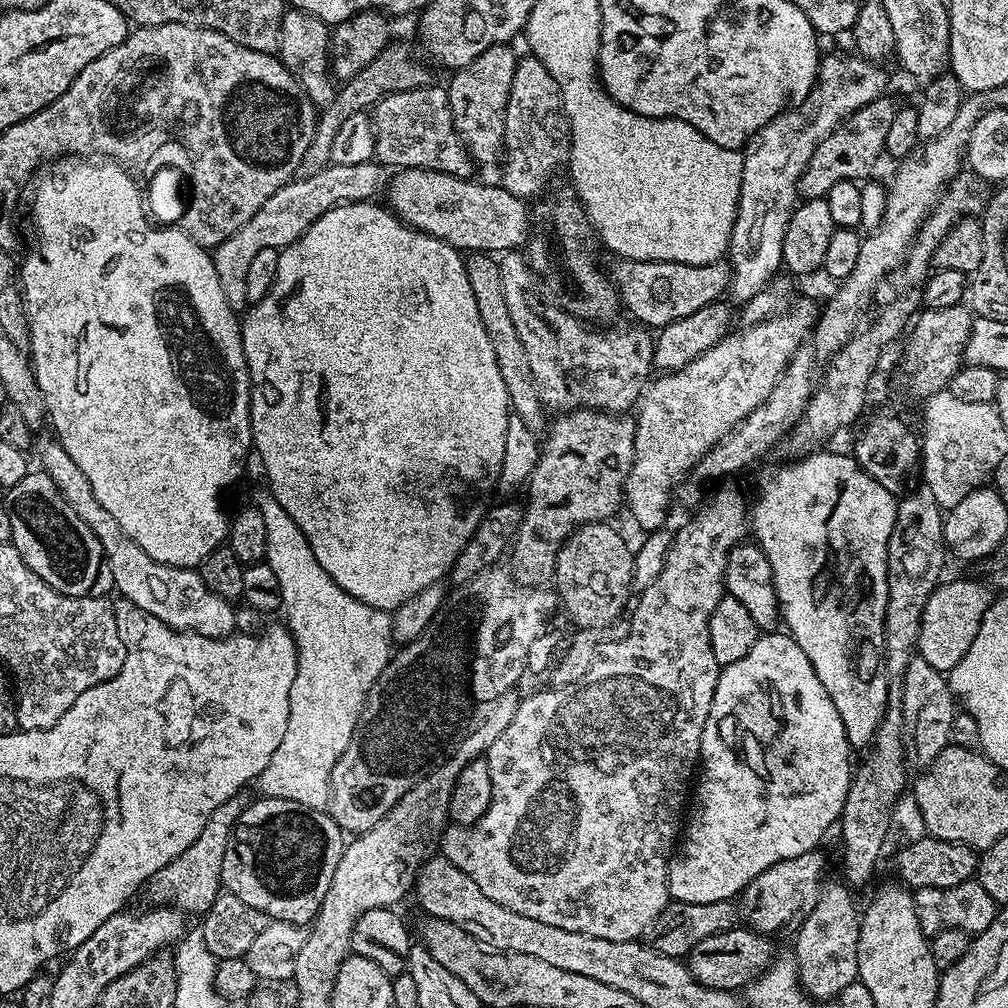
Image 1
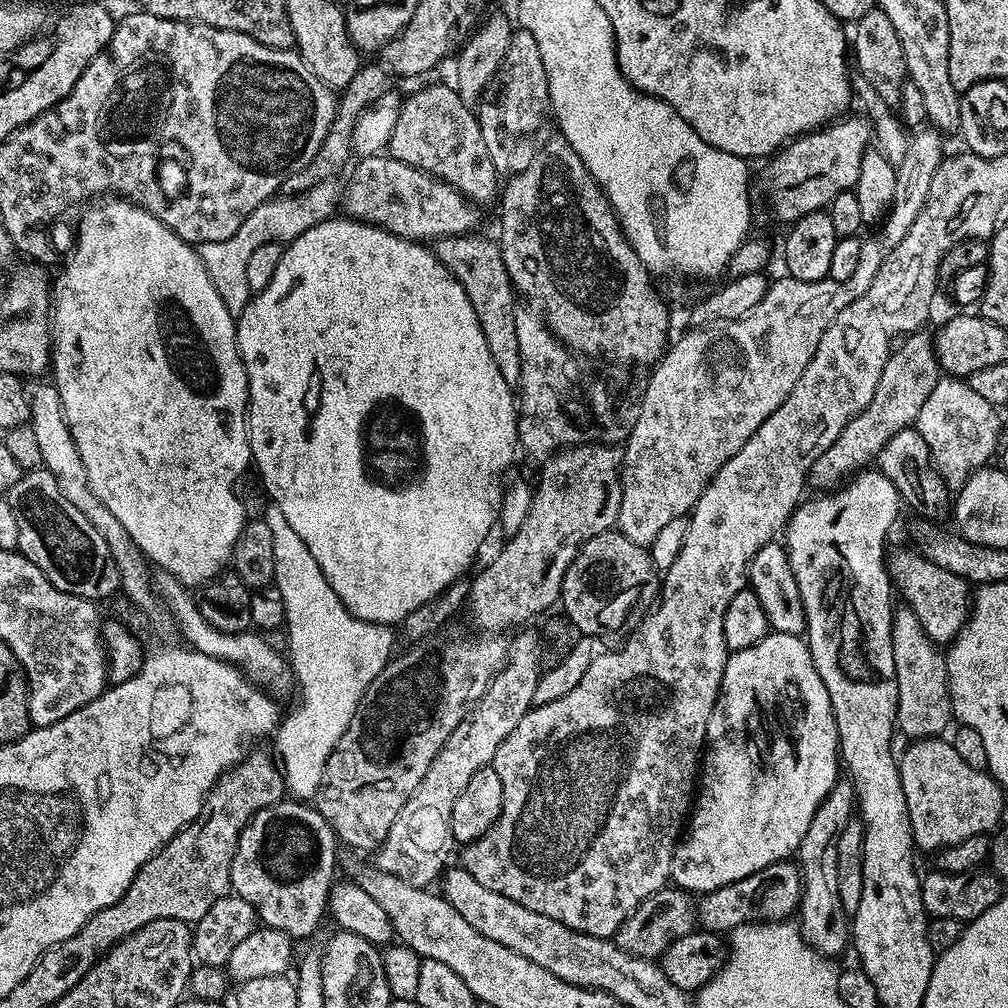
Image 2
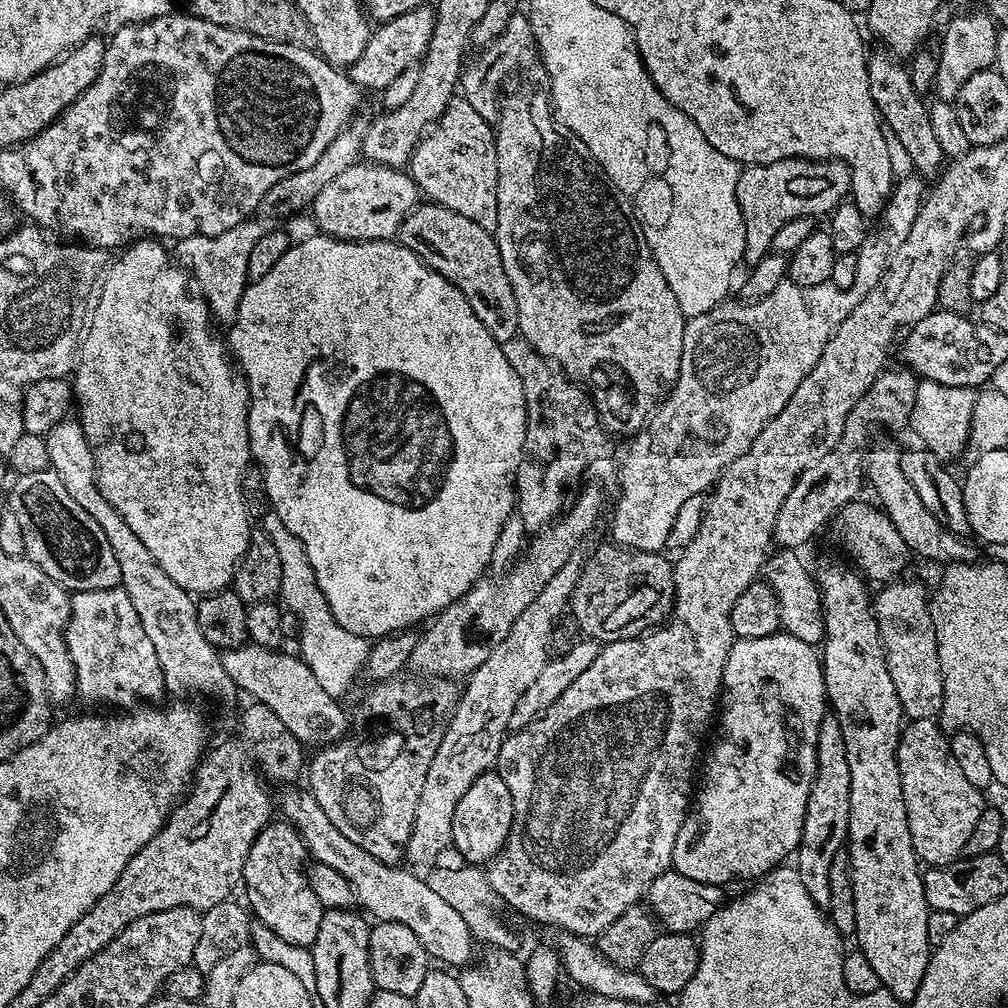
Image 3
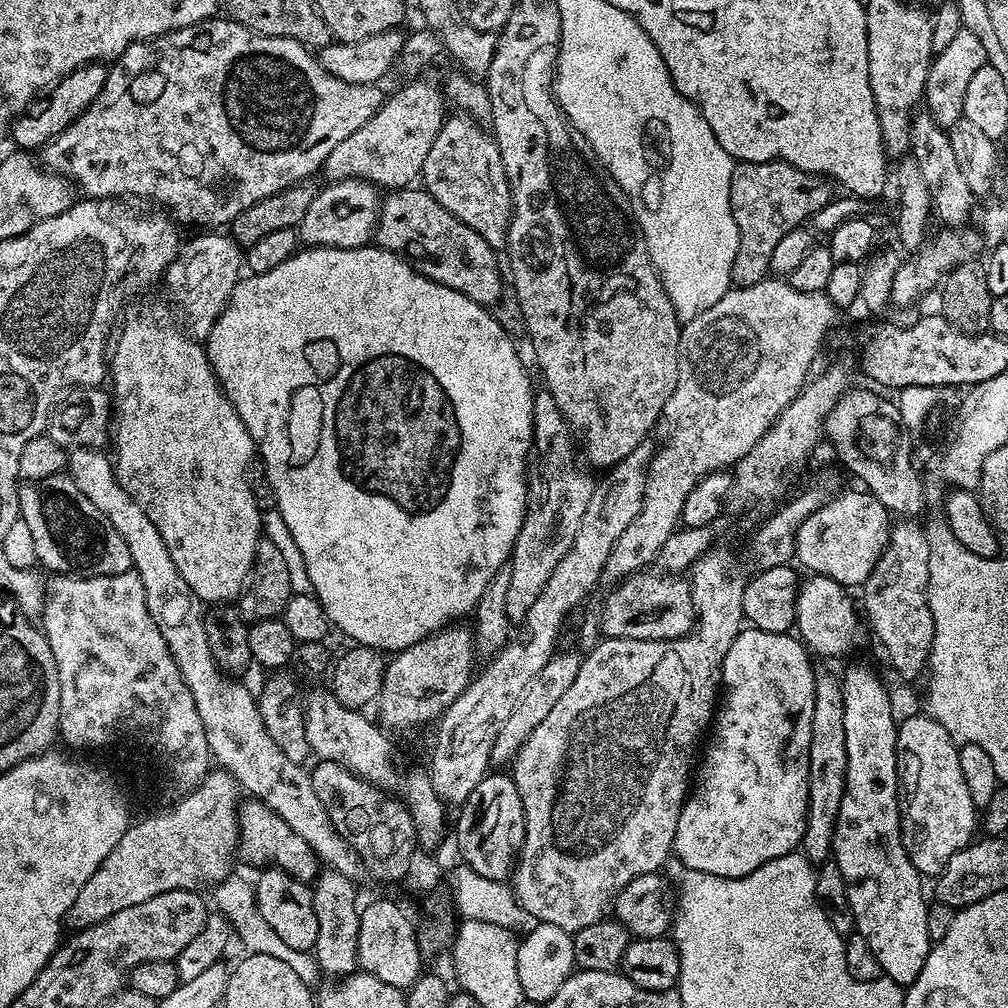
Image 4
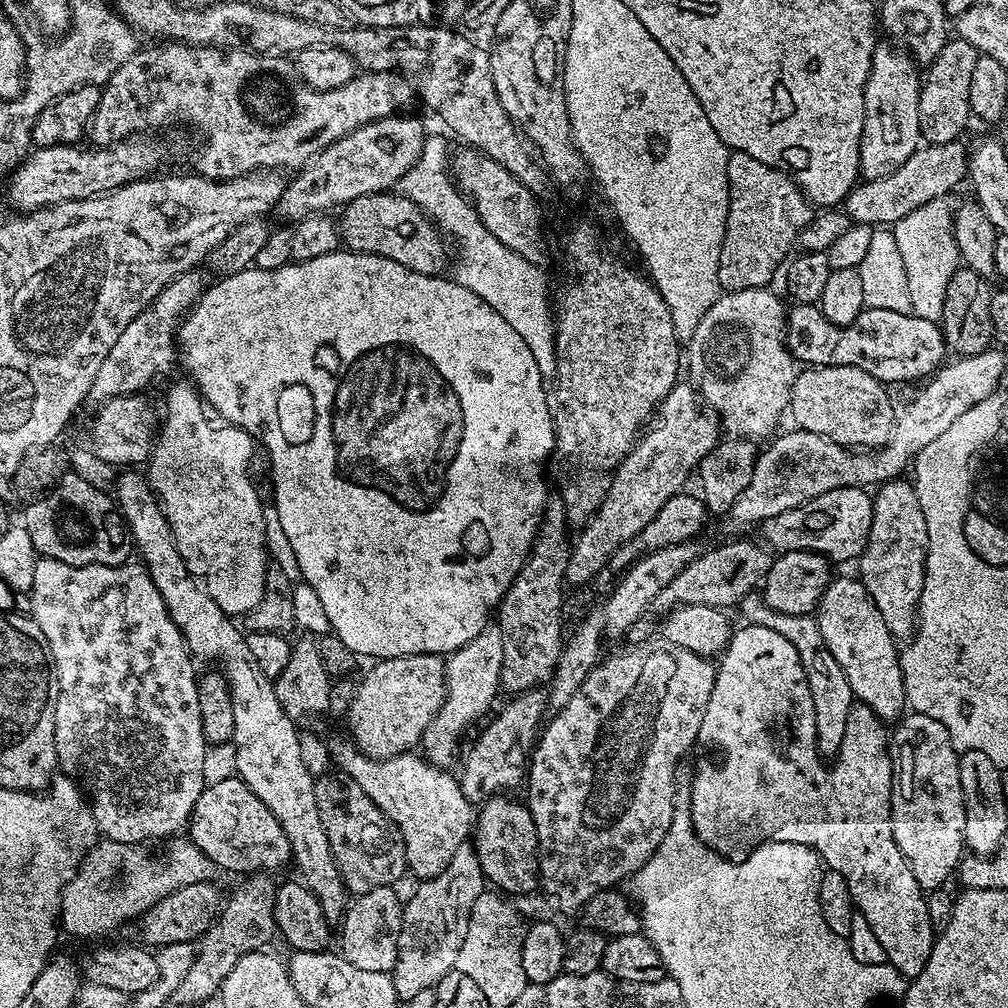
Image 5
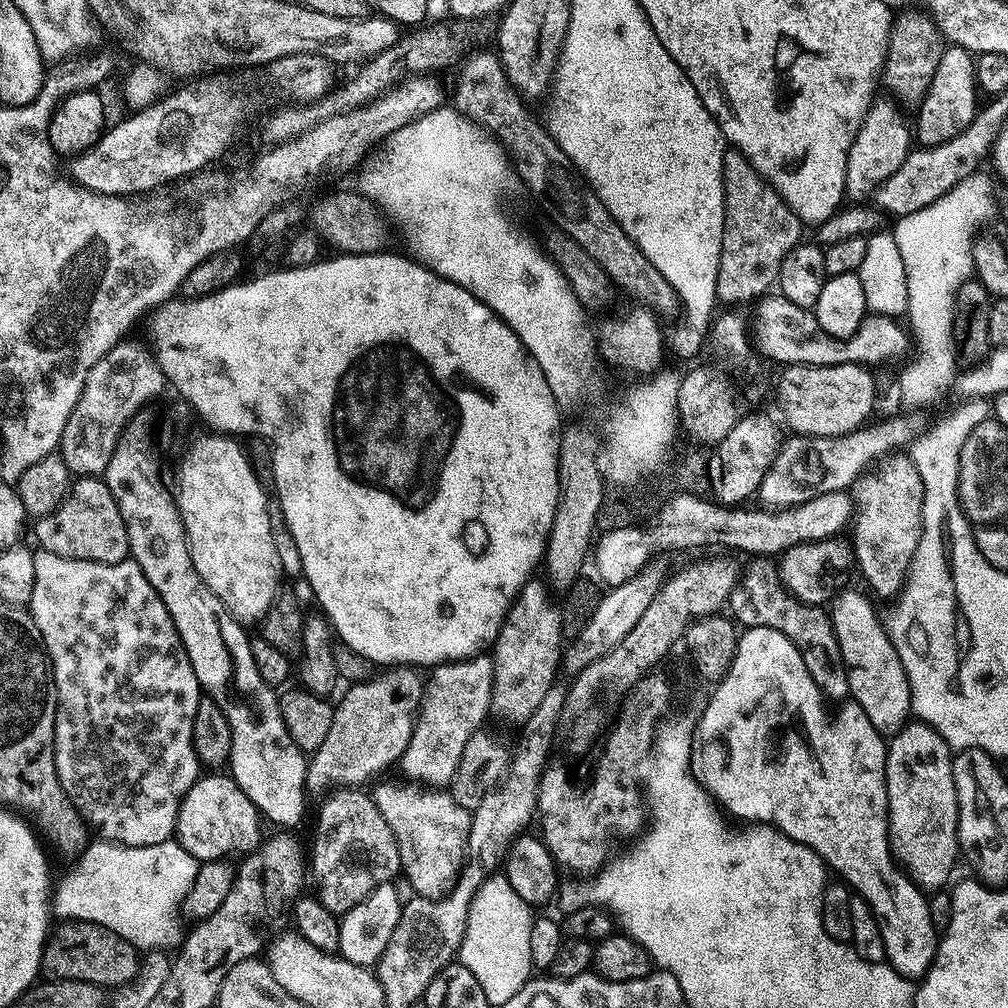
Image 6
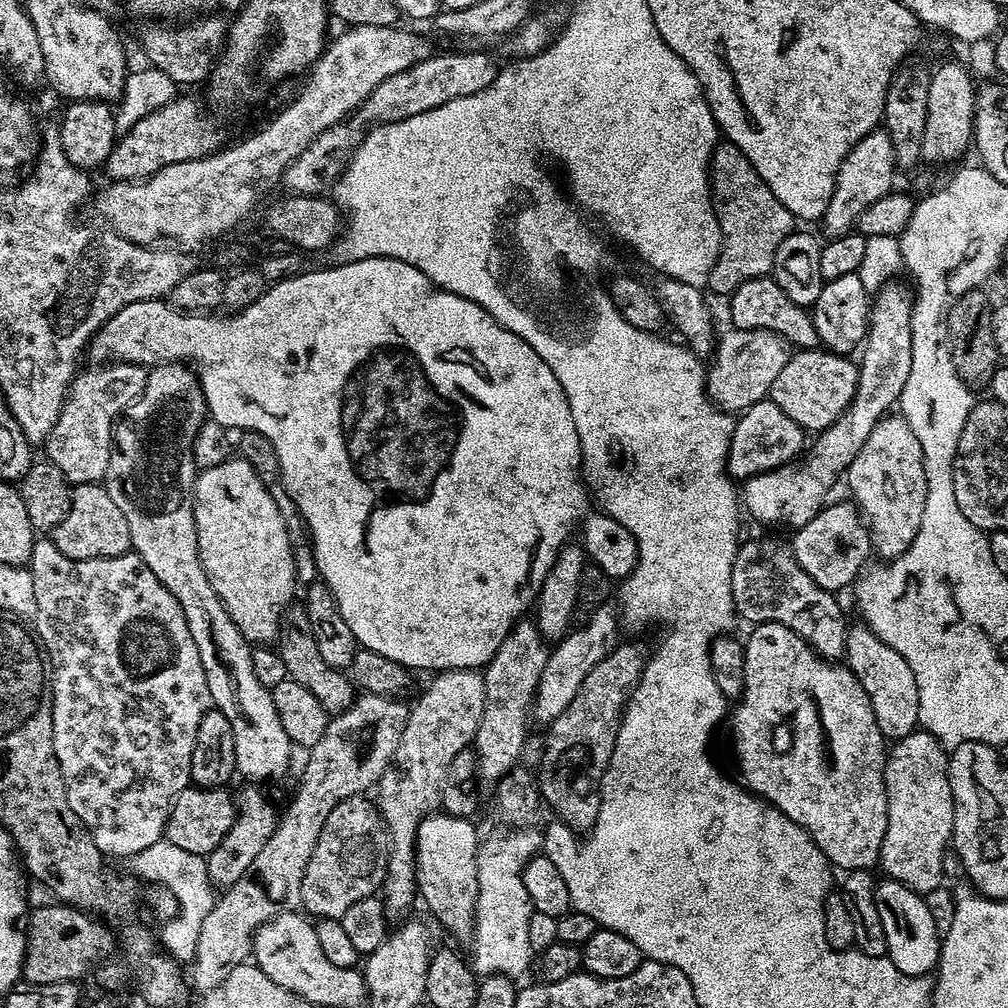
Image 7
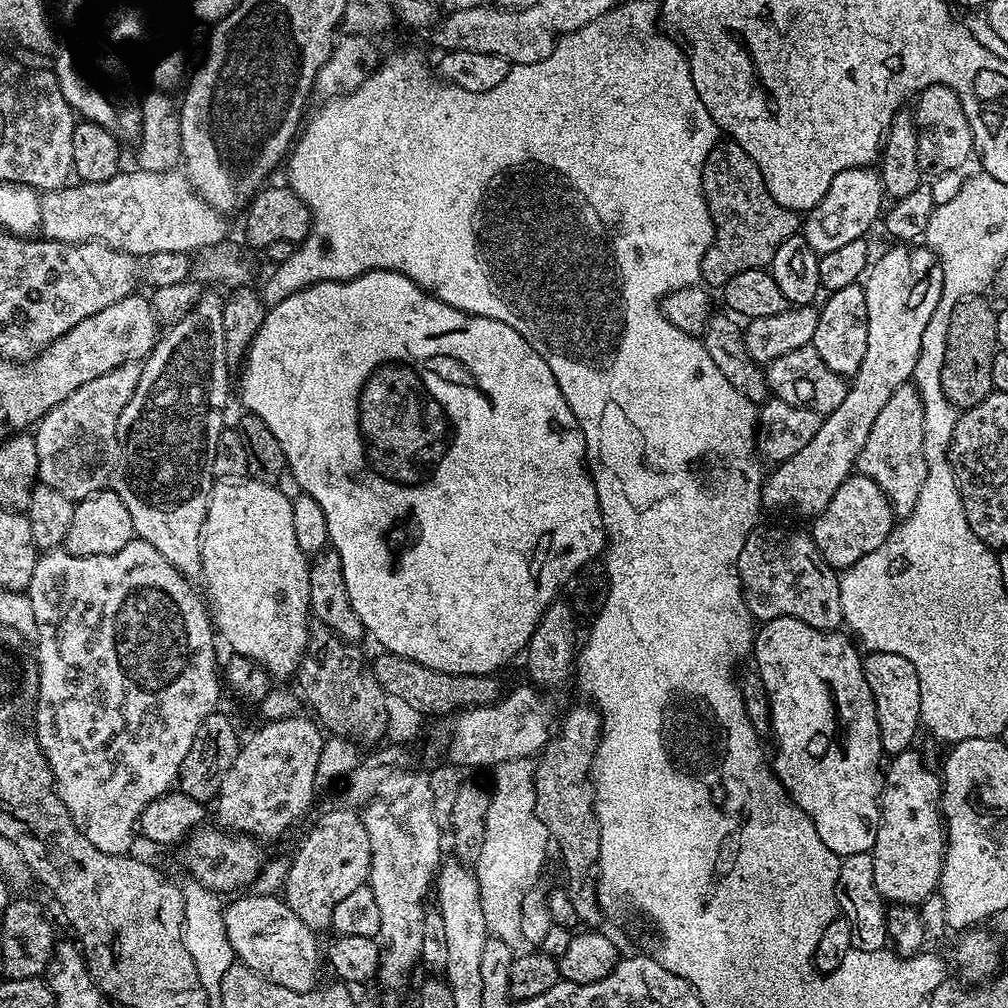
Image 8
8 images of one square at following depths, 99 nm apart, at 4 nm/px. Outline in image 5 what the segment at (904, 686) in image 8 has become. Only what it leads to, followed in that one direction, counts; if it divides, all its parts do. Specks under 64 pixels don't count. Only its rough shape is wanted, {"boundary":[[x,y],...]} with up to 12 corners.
{"boundary":[[855,575],[814,615],[853,697],[906,712],[901,649]]}

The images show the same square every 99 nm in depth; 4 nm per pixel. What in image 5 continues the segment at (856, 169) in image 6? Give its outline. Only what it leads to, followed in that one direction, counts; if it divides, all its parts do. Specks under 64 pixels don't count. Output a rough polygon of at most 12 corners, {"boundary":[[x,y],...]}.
{"boundary":[[877,43],[864,87],[860,176],[894,174],[922,144],[922,72]]}

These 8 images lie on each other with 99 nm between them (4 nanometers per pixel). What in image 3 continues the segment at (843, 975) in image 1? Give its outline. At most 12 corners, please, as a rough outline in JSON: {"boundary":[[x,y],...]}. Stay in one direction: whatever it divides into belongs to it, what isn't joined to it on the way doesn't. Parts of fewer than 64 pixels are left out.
{"boundary":[[835,714],[816,773],[794,867],[819,908],[850,826],[850,758]]}

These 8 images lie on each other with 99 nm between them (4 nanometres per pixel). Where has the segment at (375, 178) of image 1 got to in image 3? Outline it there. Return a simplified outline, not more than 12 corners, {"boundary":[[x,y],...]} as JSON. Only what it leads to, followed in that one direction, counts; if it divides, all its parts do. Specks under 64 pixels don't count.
{"boundary":[[249,218],[226,234],[175,241],[217,325],[236,320],[250,253],[270,230]]}

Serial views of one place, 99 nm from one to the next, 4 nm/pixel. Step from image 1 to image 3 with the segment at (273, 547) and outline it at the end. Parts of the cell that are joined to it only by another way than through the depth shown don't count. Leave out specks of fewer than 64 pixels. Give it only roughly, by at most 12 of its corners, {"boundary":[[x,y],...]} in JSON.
{"boundary":[[269,511],[279,599],[300,619],[300,659],[344,698],[363,673],[365,637],[338,626],[310,558]]}

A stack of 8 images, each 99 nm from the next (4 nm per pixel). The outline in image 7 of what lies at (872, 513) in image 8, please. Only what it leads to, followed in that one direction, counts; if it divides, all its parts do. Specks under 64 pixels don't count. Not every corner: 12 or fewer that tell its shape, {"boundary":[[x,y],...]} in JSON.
{"boundary":[[855,503],[795,529],[798,566],[833,594],[873,555]]}

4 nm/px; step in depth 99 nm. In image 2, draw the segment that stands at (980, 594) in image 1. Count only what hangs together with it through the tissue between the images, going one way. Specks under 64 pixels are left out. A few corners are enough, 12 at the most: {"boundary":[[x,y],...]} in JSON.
{"boundary":[[900,548],[895,591],[938,646],[970,615],[968,581]]}

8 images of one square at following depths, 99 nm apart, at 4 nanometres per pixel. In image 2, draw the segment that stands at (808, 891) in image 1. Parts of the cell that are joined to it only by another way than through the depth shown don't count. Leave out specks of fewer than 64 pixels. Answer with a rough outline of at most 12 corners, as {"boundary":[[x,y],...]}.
{"boundary":[[780,860],[703,893],[699,927],[728,934],[743,924],[787,921],[803,889]]}

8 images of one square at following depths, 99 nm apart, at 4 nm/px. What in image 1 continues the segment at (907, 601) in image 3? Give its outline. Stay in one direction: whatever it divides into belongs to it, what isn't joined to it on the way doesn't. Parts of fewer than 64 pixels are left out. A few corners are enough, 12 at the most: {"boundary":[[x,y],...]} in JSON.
{"boundary":[[919,654],[900,693],[904,758],[923,770],[949,747],[958,704]]}

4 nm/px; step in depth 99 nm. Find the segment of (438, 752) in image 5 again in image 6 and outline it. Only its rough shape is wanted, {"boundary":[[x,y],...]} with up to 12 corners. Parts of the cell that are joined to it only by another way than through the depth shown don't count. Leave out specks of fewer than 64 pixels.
{"boundary":[[492,658],[438,664],[400,756],[444,790],[492,706]]}

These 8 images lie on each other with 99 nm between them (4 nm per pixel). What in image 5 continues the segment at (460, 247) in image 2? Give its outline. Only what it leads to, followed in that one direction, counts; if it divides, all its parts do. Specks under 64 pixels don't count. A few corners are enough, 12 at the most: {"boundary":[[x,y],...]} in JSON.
{"boundary":[[403,194],[343,205],[343,247],[441,275],[445,237]]}

